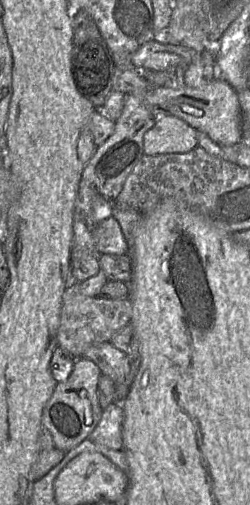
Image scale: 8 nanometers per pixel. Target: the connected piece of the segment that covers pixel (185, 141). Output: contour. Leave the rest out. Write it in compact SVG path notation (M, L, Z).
M161 116L156 119L143 138L145 155L169 153L186 153L197 147L197 130L184 120L172 116Z

